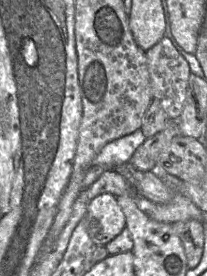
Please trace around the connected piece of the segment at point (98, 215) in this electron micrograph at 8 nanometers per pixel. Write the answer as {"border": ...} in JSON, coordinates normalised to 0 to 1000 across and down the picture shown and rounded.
{"border":[[[502,699],[425,732],[415,837],[469,888],[512,888],[609,822],[604,779],[551,707]]]}

